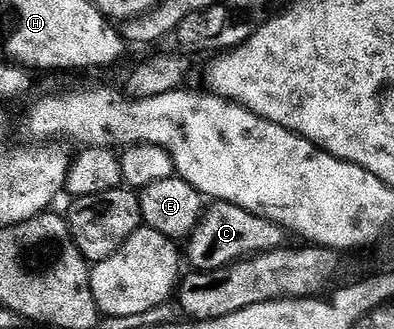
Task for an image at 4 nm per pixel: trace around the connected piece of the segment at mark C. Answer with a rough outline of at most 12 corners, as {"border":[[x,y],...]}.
{"border":[[214,201],[185,242],[210,273],[283,248],[284,230]]}

